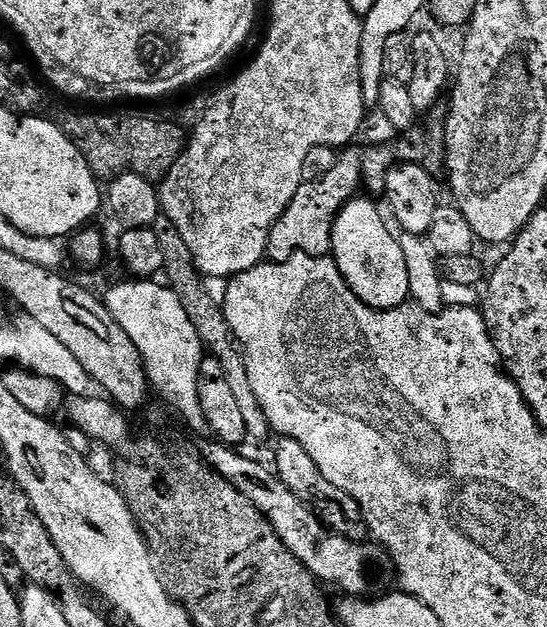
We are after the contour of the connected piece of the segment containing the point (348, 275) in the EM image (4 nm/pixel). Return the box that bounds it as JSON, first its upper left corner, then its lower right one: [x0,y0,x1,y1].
[331,197,410,310]

